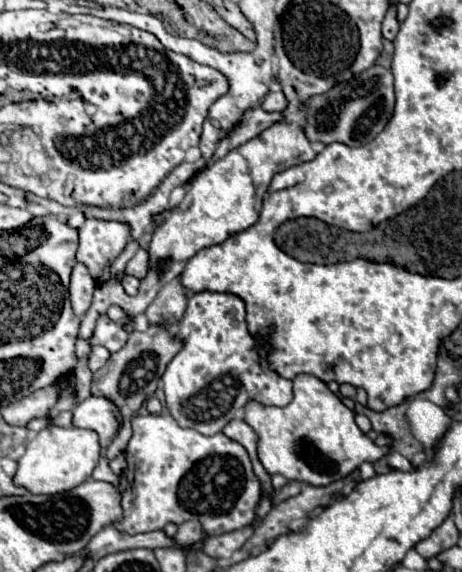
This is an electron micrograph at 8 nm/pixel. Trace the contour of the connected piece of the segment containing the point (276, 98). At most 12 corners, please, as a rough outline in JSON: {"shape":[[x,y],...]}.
{"shape":[[272,83],[260,107],[267,112],[284,110],[287,99],[281,85]]}

